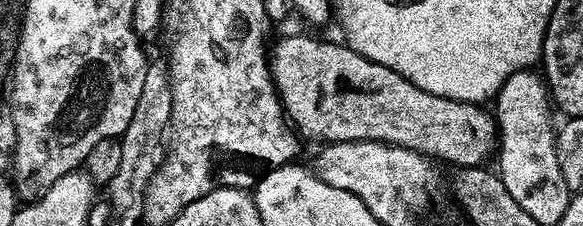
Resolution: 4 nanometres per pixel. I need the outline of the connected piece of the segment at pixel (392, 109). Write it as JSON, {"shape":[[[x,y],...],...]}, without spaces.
{"shape":[[[287,35],[276,45],[275,52],[270,52],[271,79],[279,92],[279,102],[292,128],[304,140],[316,139],[319,145],[357,141],[389,143],[393,147],[407,147],[435,161],[448,159],[459,167],[478,167],[496,154],[497,120],[486,106],[437,97],[413,85],[401,73],[374,63],[349,45],[340,43],[322,43],[307,35]]]}

